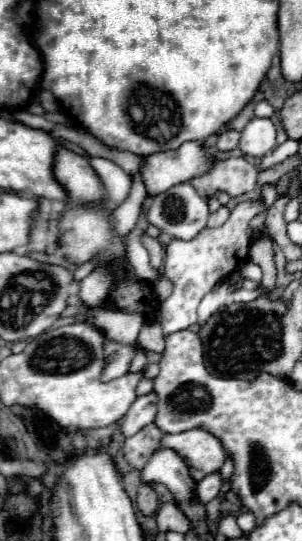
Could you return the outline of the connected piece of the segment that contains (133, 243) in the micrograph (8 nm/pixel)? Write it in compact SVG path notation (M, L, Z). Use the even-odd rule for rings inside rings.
M141 217L139 223L131 229L131 233L127 235L127 253L125 253L125 261L127 261L127 267L129 267L129 273L135 277L135 279L141 279L141 281L157 281L161 277L161 271L159 269L153 269L149 265L149 253L147 249L143 247L141 243L141 237L147 233L147 219Z

